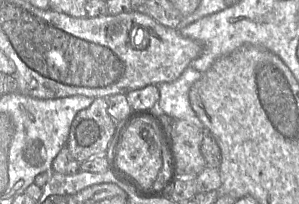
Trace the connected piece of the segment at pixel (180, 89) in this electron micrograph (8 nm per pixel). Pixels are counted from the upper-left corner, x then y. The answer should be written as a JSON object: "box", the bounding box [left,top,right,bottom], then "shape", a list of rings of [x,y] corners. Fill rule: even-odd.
{"box":[156,67,205,131],"shape":[[[188,67],[177,80],[157,85],[160,97],[156,109],[172,119],[184,120],[205,131],[189,101],[189,90],[201,75],[199,71]]]}

